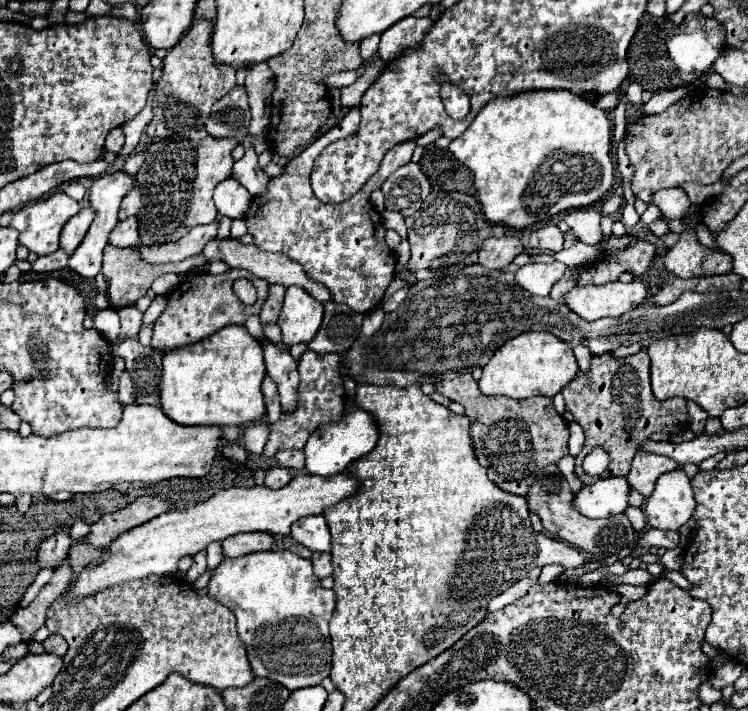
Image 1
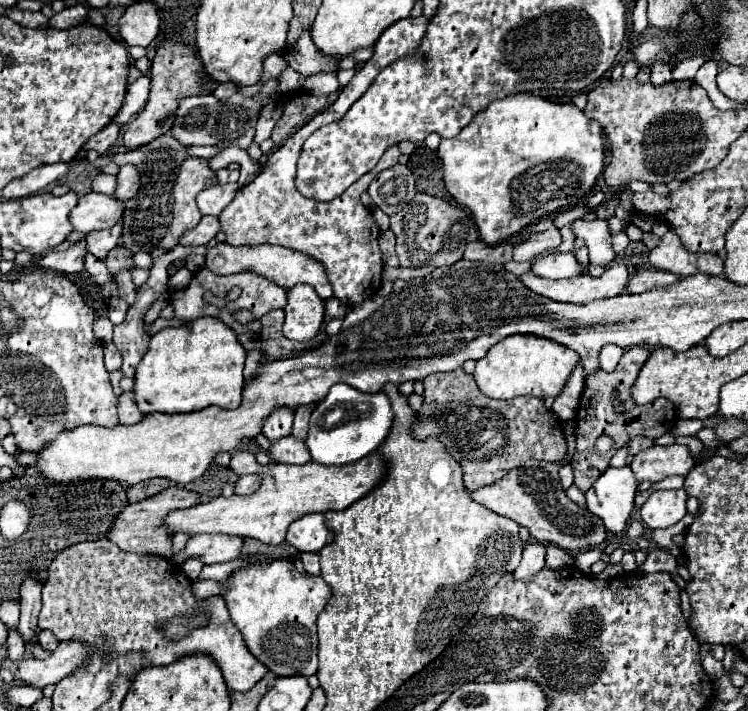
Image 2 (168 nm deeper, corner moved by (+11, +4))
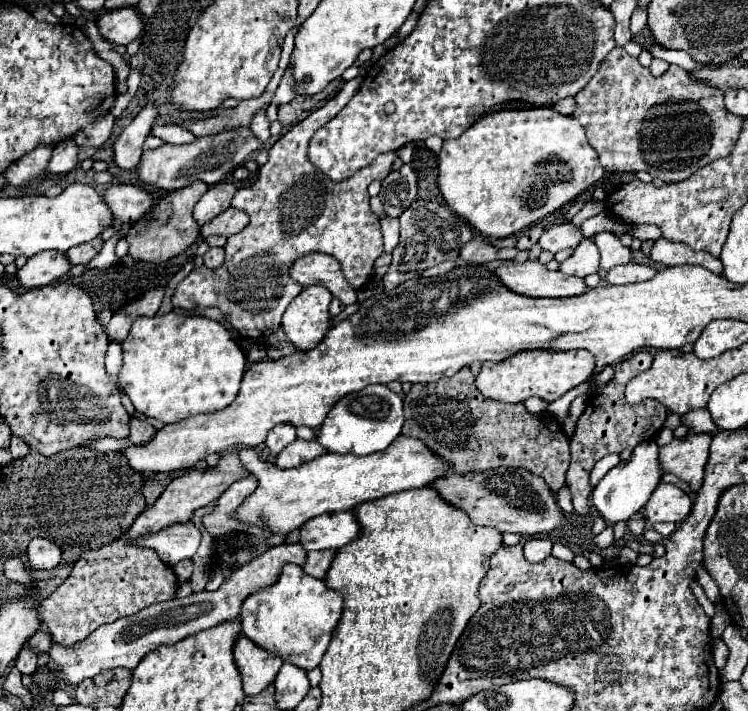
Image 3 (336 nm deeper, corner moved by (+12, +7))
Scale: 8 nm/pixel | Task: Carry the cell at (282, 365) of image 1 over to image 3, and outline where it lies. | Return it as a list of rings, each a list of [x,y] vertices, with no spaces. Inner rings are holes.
[[[276,424],[276,428],[272,428],[268,432],[266,446],[276,456],[282,448],[286,448],[288,444],[292,444],[294,440],[296,440],[296,428],[292,424]]]

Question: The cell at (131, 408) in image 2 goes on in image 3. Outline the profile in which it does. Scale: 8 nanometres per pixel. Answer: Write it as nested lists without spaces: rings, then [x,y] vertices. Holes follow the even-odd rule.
[[[138,416],[130,418],[130,436],[128,438],[132,444],[148,442],[154,436],[154,432],[156,432],[156,426],[150,424],[146,418],[138,418]]]

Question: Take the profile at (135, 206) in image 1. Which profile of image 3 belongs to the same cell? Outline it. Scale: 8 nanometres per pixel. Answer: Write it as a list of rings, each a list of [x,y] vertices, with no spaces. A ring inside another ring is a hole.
[[[236,128],[230,132],[222,132],[216,136],[206,136],[198,138],[192,144],[164,144],[162,148],[148,150],[142,154],[140,164],[136,166],[136,176],[140,180],[142,188],[164,188],[164,190],[174,190],[182,188],[194,180],[202,180],[206,184],[216,184],[224,178],[224,174],[238,164],[242,164],[248,154],[256,152],[260,148],[260,142],[252,136],[250,128]]]

